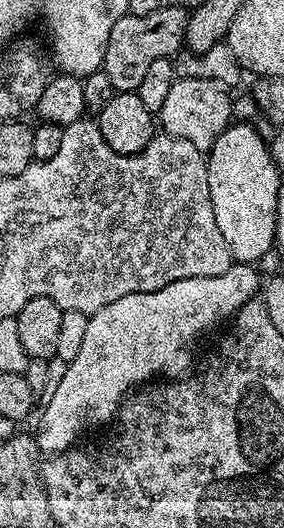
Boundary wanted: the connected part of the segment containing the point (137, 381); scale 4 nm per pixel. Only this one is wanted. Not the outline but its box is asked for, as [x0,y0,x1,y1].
[36,264,260,456]

